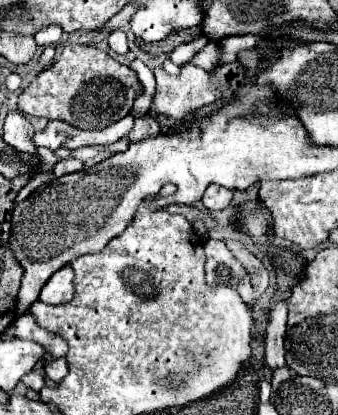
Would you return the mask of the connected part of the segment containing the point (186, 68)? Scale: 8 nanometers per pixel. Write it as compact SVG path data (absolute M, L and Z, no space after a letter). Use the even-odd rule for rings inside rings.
M184 64L178 76L168 76L162 68L154 68L154 76L158 84L154 100L152 100L152 110L150 110L154 116L184 120L188 114L200 110L202 106L214 103L224 92L223 88L212 87L211 72L198 68L194 64Z

